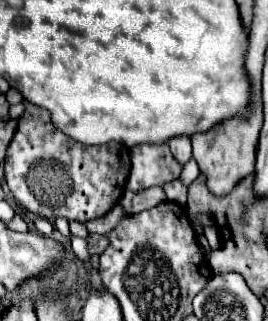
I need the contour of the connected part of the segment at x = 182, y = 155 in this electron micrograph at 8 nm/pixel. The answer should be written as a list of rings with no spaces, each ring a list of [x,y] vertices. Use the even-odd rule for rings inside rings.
[[[172,137],[168,143],[170,143],[170,151],[174,153],[174,157],[176,157],[182,165],[188,163],[188,159],[192,157],[190,137]]]

